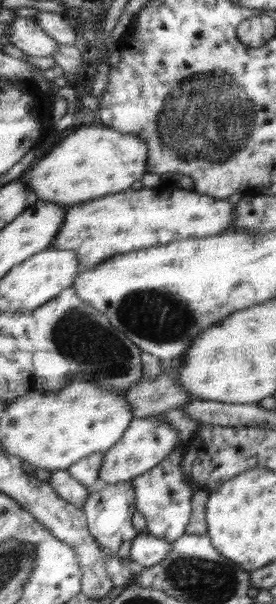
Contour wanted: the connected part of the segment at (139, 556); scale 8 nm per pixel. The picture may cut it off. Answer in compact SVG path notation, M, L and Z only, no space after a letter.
M137 535L133 540L130 548L129 559L133 568L138 572L147 570L153 564L159 564L161 560L167 558L171 552L171 541L160 539L151 535Z

